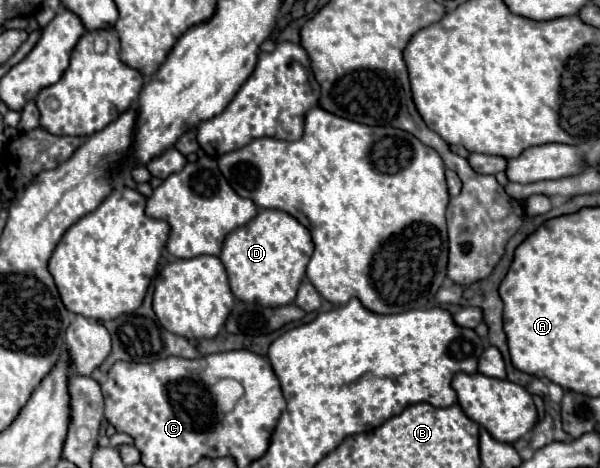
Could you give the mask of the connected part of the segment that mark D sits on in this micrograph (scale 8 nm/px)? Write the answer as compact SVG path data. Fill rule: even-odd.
M260 209L252 221L226 237L220 259L226 267L234 297L258 305L280 307L294 303L312 251L314 243L310 231L298 223L298 219L284 211Z

